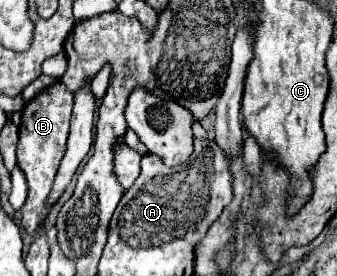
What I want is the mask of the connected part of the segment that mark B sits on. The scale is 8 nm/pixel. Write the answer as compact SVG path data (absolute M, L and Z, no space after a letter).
M55 81L53 85L45 87L37 97L33 97L21 111L17 165L25 173L29 185L27 201L21 207L21 225L27 233L35 233L41 225L41 215L49 213L49 207L45 207L45 199L49 199L49 191L53 187L53 175L57 175L61 155L65 155L65 139L69 135L71 109L73 109L73 93L65 87L63 81Z

